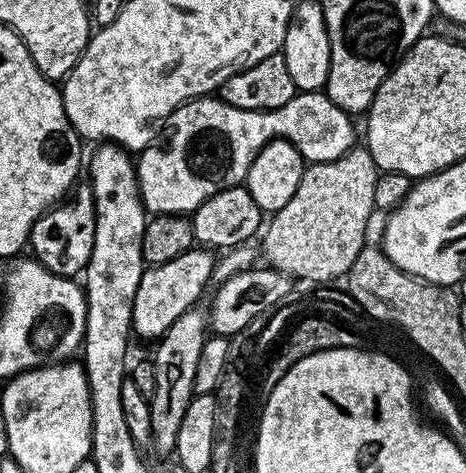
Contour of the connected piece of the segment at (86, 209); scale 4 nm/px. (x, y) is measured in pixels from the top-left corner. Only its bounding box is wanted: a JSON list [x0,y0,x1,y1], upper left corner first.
[28,186,96,278]

